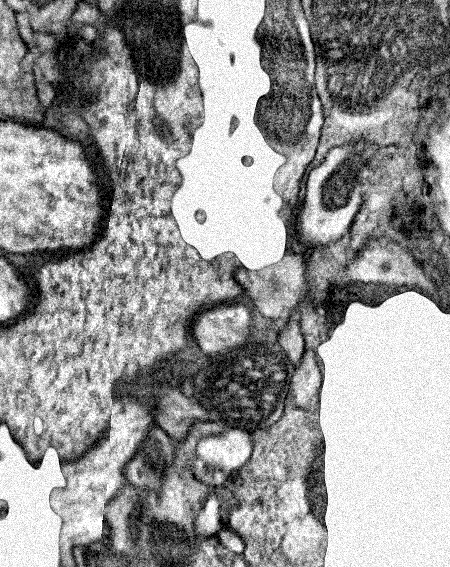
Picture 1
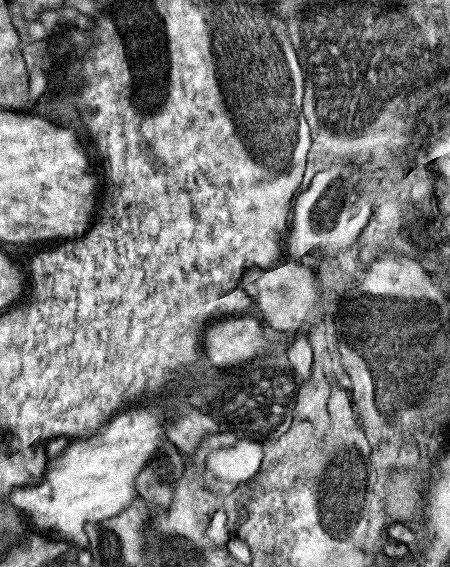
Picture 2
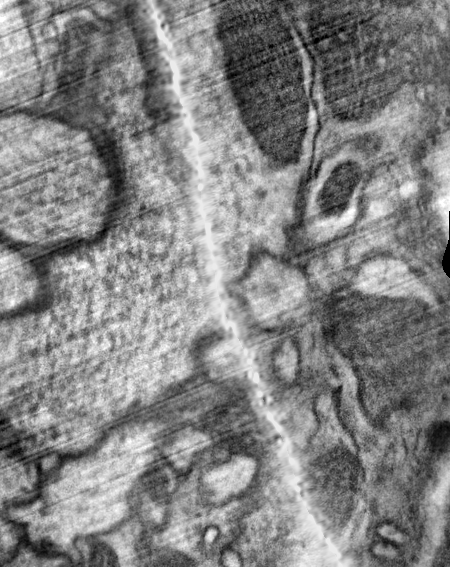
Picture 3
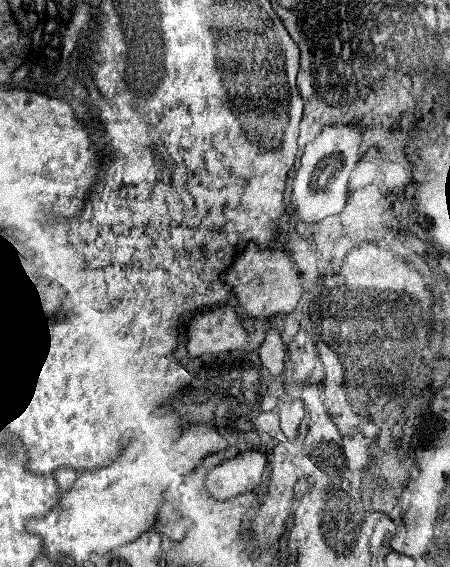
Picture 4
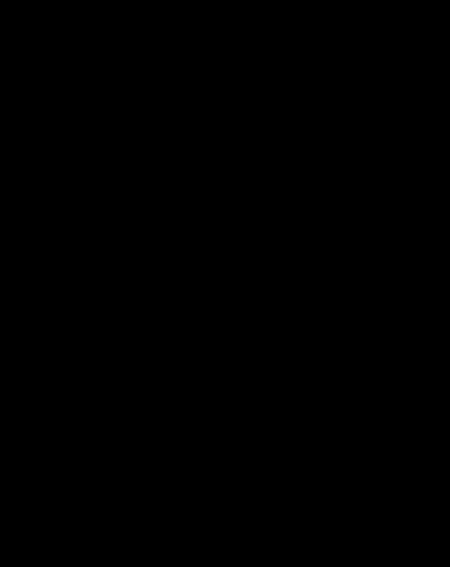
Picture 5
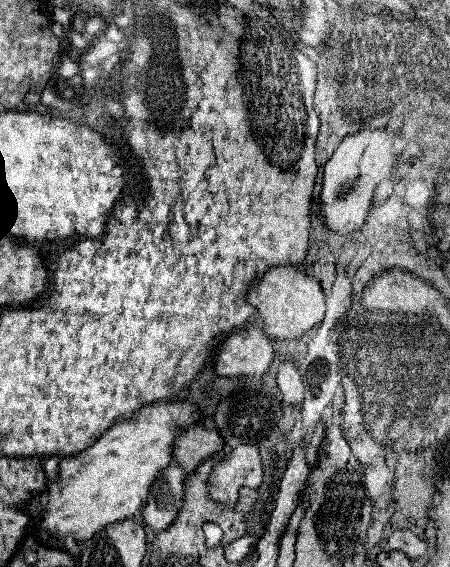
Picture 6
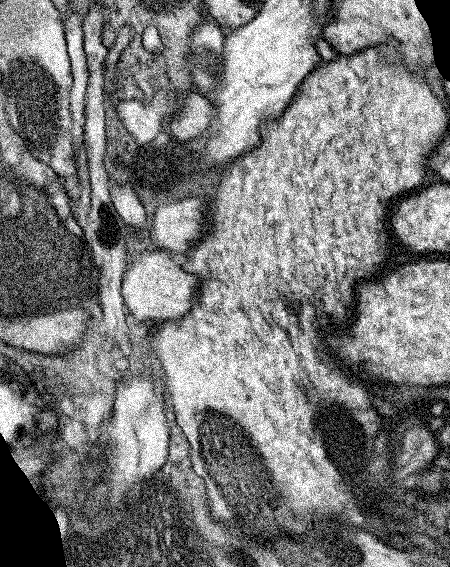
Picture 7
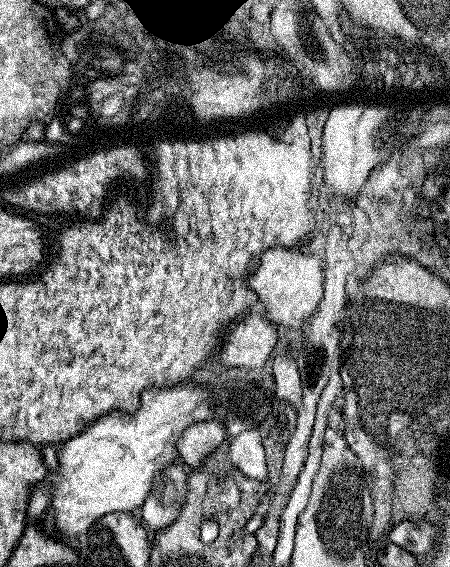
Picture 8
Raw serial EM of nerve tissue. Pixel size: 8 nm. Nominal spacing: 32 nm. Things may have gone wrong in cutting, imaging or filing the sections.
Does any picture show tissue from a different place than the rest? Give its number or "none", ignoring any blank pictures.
none

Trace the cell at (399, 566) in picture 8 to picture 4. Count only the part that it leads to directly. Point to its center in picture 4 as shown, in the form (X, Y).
(401, 565)

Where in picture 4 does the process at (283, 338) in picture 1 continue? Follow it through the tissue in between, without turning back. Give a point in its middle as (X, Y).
(272, 355)

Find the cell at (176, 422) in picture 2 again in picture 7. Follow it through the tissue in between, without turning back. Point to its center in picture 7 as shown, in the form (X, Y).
(192, 121)

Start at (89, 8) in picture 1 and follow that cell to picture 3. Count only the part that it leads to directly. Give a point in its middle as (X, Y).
(106, 11)

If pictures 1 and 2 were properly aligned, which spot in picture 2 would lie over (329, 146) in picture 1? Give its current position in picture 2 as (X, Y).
(316, 171)

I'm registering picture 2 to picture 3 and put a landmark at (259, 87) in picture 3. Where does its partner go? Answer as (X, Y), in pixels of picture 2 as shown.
(251, 102)

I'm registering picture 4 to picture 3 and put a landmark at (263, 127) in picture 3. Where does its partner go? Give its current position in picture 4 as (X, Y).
(248, 116)

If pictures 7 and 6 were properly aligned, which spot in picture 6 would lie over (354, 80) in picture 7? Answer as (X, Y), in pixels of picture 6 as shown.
(35, 431)

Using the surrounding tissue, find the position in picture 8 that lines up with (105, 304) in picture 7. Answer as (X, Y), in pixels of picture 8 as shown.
(341, 288)

